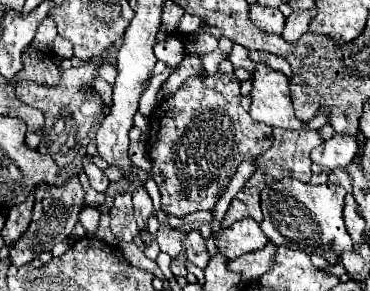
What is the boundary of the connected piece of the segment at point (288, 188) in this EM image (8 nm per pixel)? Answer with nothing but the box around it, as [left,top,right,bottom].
[262,178,352,258]

